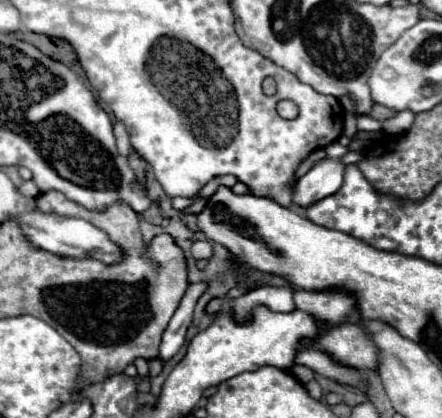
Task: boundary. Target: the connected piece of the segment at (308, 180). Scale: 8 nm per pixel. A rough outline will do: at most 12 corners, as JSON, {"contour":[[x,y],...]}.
{"contour":[[337,141],[293,187],[293,207],[307,209],[339,191],[349,149]]}

